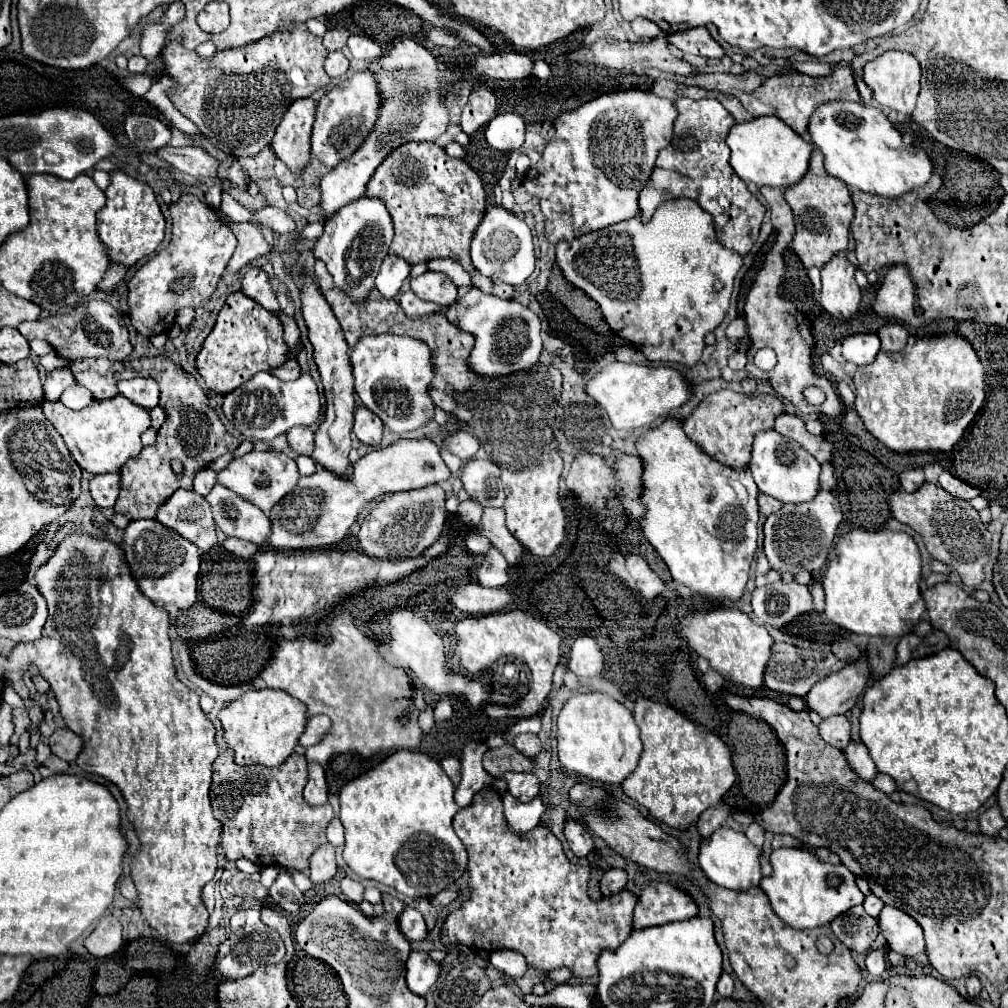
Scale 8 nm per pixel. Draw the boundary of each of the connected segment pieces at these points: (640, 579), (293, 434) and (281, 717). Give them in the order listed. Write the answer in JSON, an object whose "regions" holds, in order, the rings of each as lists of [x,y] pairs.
{"regions":[[[[629,554],[625,558],[627,558],[627,570],[633,576],[633,580],[637,582],[637,588],[643,594],[643,598],[651,600],[651,598],[655,598],[667,590],[665,582],[647,566],[647,562],[641,556]]],[[[297,426],[297,428],[291,428],[287,432],[287,442],[289,446],[297,452],[297,454],[303,454],[303,456],[311,456],[313,452],[313,432],[305,426]]],[[[252,689],[227,704],[217,718],[223,726],[223,738],[227,746],[235,752],[233,760],[239,766],[277,766],[283,764],[285,758],[293,752],[301,732],[305,730],[305,704],[285,694],[283,690]]]]}

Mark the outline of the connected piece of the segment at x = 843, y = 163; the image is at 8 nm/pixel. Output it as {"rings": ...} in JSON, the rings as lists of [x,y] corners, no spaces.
{"rings":[[[827,102],[815,108],[807,132],[825,156],[827,174],[843,180],[851,190],[897,198],[923,186],[933,172],[929,156],[917,146],[905,146],[881,108],[855,102]]]}

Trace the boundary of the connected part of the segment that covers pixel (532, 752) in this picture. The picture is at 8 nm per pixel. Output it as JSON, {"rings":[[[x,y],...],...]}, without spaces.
{"rings":[[[529,732],[515,736],[513,746],[515,746],[523,756],[529,756],[529,758],[533,758],[533,756],[537,756],[537,754],[541,752],[541,742],[539,742],[537,734],[529,734]]]}

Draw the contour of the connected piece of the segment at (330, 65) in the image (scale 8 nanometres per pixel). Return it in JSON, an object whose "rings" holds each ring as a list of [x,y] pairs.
{"rings":[[[329,52],[329,56],[325,58],[325,72],[331,78],[341,78],[343,74],[347,74],[349,70],[349,60],[343,52]]]}

